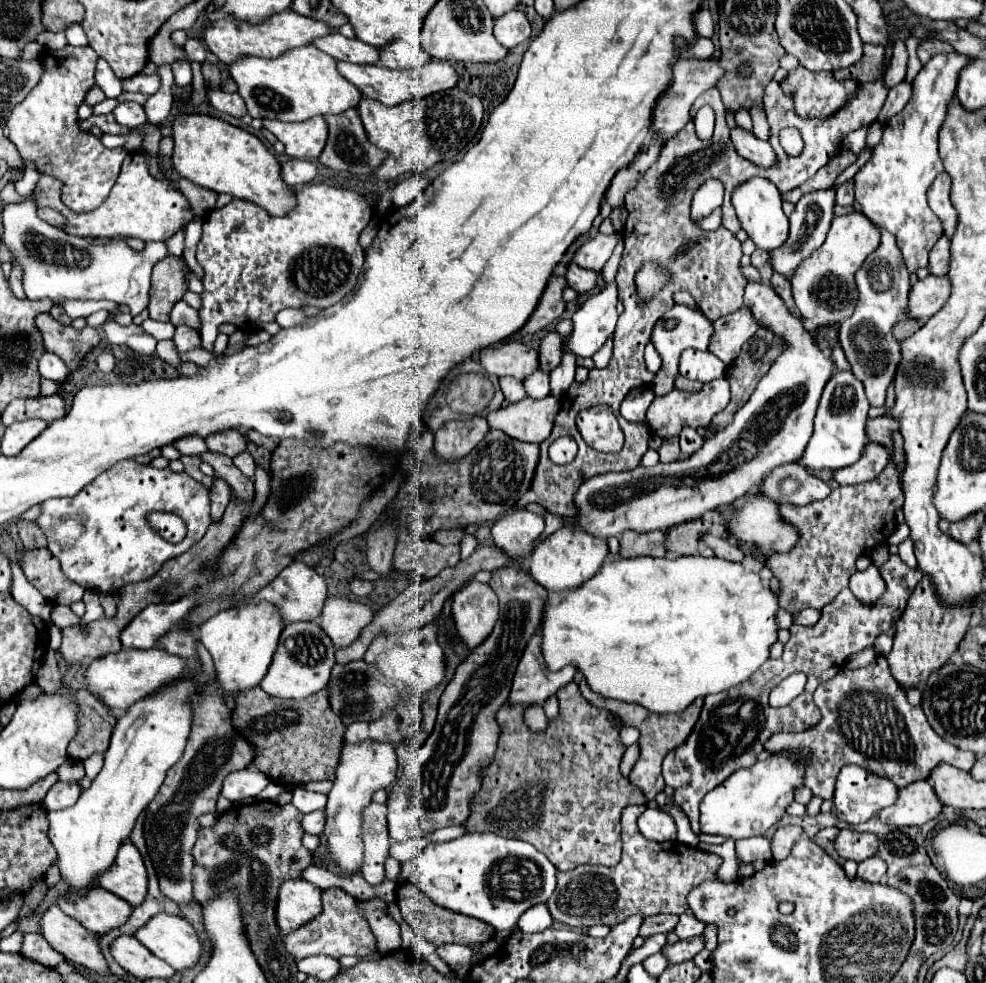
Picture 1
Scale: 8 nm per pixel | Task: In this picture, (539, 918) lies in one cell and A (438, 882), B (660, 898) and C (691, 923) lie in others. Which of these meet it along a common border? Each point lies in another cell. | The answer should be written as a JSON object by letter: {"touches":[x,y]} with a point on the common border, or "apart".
{"A":{"touches":[527,909]},"B":{"touches":[549,912]},"C":"apart"}

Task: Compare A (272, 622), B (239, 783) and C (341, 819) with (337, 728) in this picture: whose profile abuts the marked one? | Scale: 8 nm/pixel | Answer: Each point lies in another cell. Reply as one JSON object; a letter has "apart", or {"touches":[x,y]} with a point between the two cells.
{"A":{"touches":[246,689]},"B":{"touches":[262,771]},"C":{"touches":[337,762]}}

